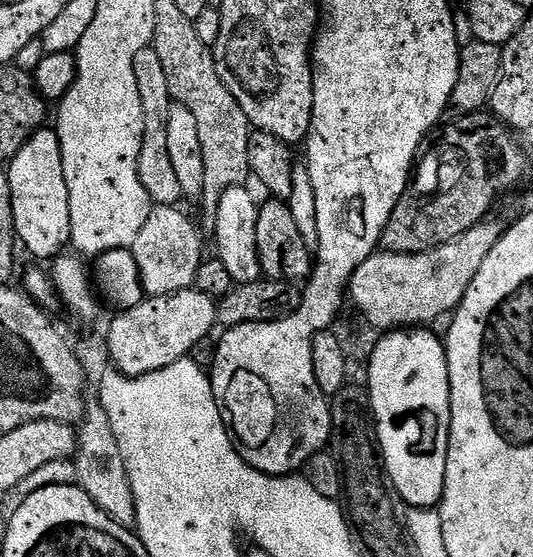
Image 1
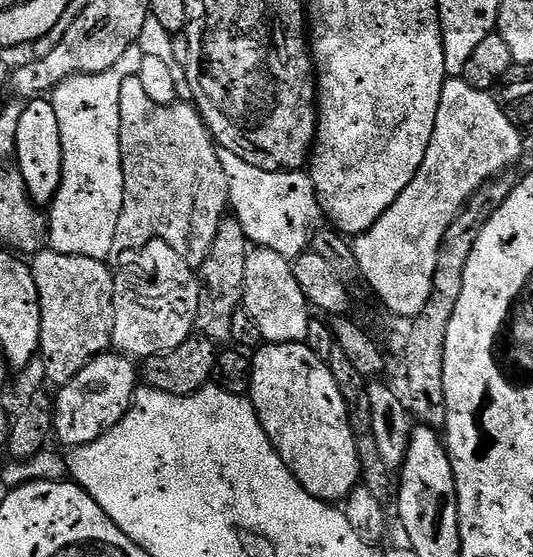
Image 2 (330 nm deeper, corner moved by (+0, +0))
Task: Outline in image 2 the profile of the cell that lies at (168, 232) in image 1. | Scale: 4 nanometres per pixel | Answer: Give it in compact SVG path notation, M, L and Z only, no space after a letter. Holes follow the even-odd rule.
M161 240L146 242L146 246L134 252L123 253L120 269L115 269L112 277L114 286L114 330L112 331L112 348L117 353L143 362L152 356L163 356L165 352L182 346L196 327L196 315L200 313L200 281L197 273L174 250Z

